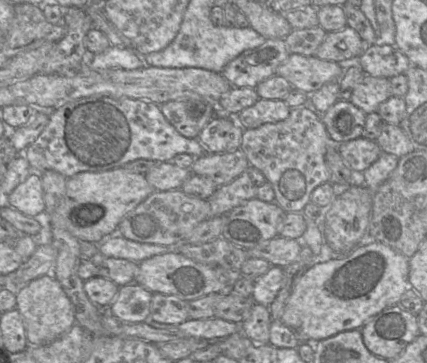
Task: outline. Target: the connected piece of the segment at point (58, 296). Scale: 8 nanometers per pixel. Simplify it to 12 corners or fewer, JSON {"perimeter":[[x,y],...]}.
{"perimeter":[[47,274],[16,290],[31,346],[76,323],[59,281]]}

